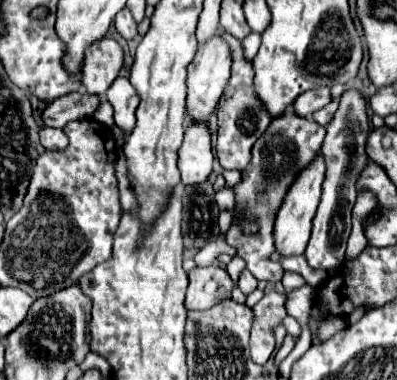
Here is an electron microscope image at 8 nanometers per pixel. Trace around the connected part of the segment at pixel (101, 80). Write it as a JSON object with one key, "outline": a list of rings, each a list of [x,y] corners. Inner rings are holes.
{"outline":[[[104,38],[98,46],[86,50],[86,64],[82,66],[80,82],[94,96],[104,96],[122,68],[122,48],[116,40]]]}

